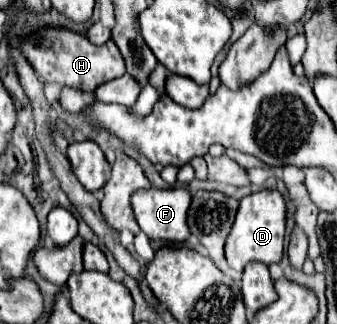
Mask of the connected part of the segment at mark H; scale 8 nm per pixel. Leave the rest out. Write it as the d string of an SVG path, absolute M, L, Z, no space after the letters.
M50 27L50 37L46 35L48 29L40 29L40 37L38 33L34 33L26 37L22 43L22 53L28 57L30 65L44 81L76 87L80 91L94 91L98 85L118 79L120 75L126 73L124 59L112 41L96 47L88 41L86 35L78 35L66 29L52 29L52 27Z

